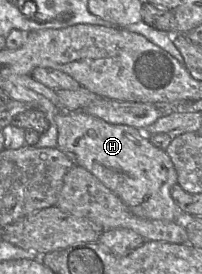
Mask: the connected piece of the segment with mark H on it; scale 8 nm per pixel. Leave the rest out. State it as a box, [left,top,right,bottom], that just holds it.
[52,110,184,222]

